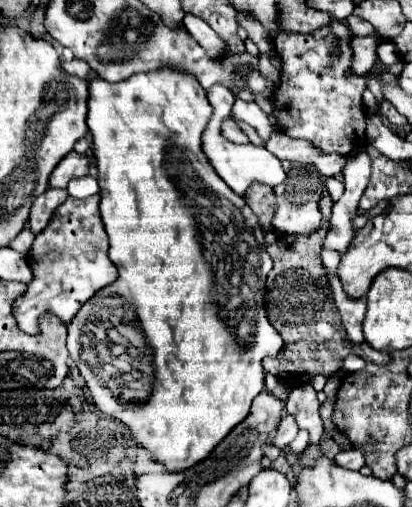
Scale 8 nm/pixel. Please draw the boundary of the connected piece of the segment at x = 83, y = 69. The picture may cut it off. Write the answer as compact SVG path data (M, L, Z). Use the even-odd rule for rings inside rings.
M71 60L71 62L63 62L63 70L69 72L69 74L75 74L79 78L89 78L89 64L83 62L83 60Z

